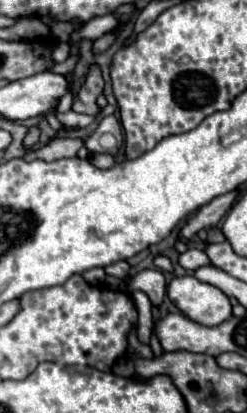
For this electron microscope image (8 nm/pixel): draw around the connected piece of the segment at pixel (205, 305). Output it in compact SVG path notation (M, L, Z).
M191 275L175 277L167 285L167 295L183 315L199 325L213 327L231 317L229 297Z

